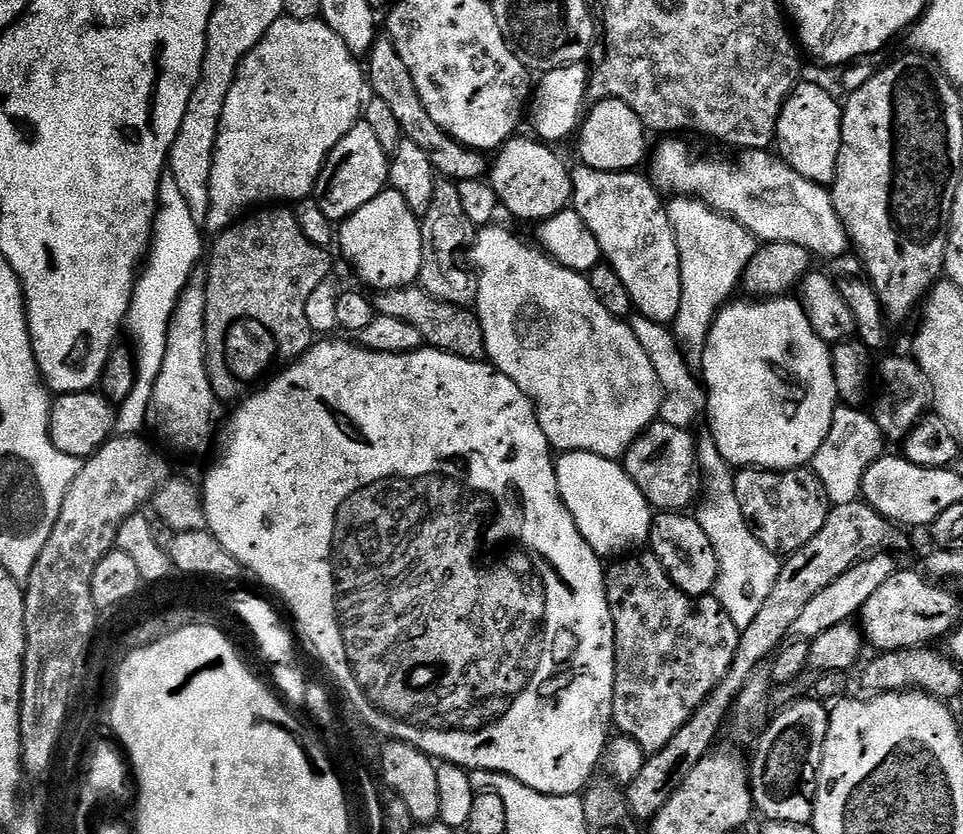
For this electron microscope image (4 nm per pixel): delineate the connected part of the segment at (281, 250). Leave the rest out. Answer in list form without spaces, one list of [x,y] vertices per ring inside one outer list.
[[[284,206],[277,208],[280,208],[277,212],[264,210],[261,216],[249,215],[244,218],[249,220],[241,219],[233,223],[231,228],[225,228],[213,239],[216,240],[213,244],[211,241],[206,256],[208,272],[204,282],[204,364],[208,368],[216,399],[220,402],[236,402],[249,395],[250,389],[261,383],[260,375],[271,364],[273,369],[283,369],[314,343],[312,327],[310,322],[306,322],[306,302],[310,294],[314,294],[314,290],[318,290],[318,286],[329,279],[332,260],[325,249],[314,246],[314,242],[302,234],[302,226],[298,226],[295,211],[288,209],[287,212]]]

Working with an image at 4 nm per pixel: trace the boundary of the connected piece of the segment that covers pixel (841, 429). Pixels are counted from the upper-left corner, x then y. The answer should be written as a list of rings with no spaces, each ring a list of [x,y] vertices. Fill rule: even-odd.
[[[856,406],[837,407],[830,434],[826,434],[826,442],[818,450],[810,465],[811,471],[822,482],[828,495],[829,505],[854,504],[861,499],[860,487],[864,481],[866,470],[882,455],[882,437],[878,426],[872,421],[867,411]]]

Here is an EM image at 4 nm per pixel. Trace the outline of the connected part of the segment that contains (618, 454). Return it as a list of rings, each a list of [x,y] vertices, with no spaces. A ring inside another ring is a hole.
[[[481,227],[475,233],[470,245],[473,264],[471,264],[471,267],[474,269],[474,311],[477,320],[480,321],[482,334],[484,335],[484,351],[487,359],[493,368],[497,368],[502,374],[506,374],[506,378],[510,378],[515,382],[532,401],[536,418],[548,439],[549,445],[557,453],[589,452],[590,454],[598,454],[607,460],[619,461],[628,452],[628,447],[650,425],[657,423],[660,415],[659,407],[662,405],[662,393],[660,393],[658,375],[655,374],[650,359],[648,359],[640,343],[636,340],[630,324],[621,317],[610,314],[610,310],[606,310],[606,306],[602,306],[602,302],[598,302],[587,275],[563,268],[539,247],[534,246],[534,248],[531,248],[526,241],[519,240],[514,233],[496,227]]]

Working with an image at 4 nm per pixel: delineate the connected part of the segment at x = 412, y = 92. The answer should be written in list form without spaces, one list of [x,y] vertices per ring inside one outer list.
[[[387,38],[377,39],[366,57],[366,63],[368,63],[368,68],[366,64],[366,84],[371,95],[382,99],[386,105],[390,106],[391,113],[398,120],[403,139],[414,142],[414,145],[426,154],[436,174],[453,182],[485,179],[485,153],[477,152],[474,148],[459,144],[437,127],[434,120],[426,114],[426,110],[416,93],[414,82],[410,78],[410,72],[406,70],[406,62],[402,62],[402,58],[398,58],[398,50],[394,50],[391,40]]]

